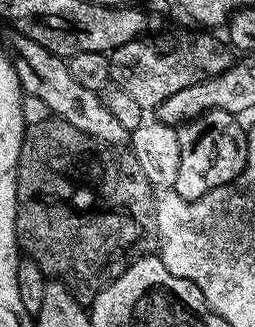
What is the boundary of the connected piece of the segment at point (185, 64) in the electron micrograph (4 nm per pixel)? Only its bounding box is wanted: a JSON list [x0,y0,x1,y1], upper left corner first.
[108,30,234,110]

